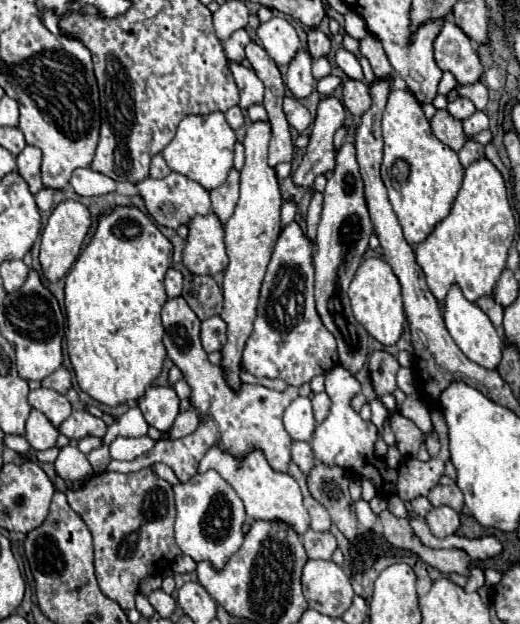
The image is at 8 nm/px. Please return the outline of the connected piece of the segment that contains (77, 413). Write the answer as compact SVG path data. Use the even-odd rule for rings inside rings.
M74 408L72 414L62 422L62 426L58 428L64 436L68 438L84 438L84 436L96 436L96 438L104 438L106 434L106 424L92 416L88 410L82 408Z

